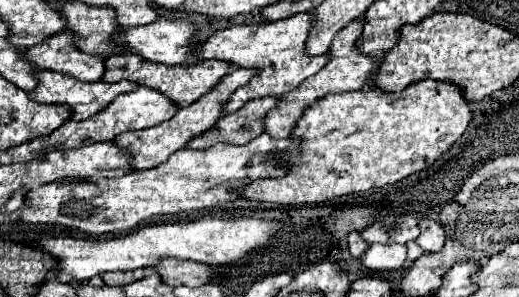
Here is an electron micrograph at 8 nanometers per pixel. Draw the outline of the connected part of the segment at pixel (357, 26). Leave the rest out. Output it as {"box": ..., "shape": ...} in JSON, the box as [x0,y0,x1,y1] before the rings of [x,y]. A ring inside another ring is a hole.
{"box":[265,17,377,137],"shape":[[[363,17],[351,21],[345,29],[341,29],[333,43],[331,43],[331,51],[329,51],[329,63],[319,71],[315,73],[313,77],[305,79],[295,91],[283,95],[281,99],[281,105],[277,105],[275,109],[271,109],[271,113],[267,113],[265,117],[265,131],[273,137],[289,137],[291,131],[295,129],[299,117],[303,115],[303,111],[307,107],[311,107],[315,101],[319,101],[321,97],[329,95],[329,93],[343,93],[343,91],[355,91],[355,89],[363,89],[363,85],[367,85],[369,77],[373,75],[377,63],[373,57],[367,57],[365,53],[359,53],[359,47],[357,47],[357,39],[359,39],[359,33],[363,33]]]}

